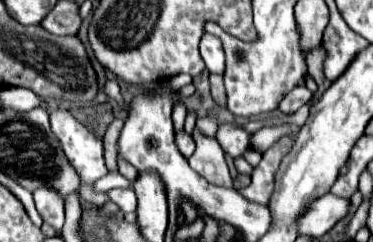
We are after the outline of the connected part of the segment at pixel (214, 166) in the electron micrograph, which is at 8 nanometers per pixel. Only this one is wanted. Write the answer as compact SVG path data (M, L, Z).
M196 127L192 131L192 139L196 143L194 155L188 159L190 167L200 173L206 181L222 187L232 187L232 177L228 173L228 165L224 159L224 151L220 149L214 137L202 135Z

